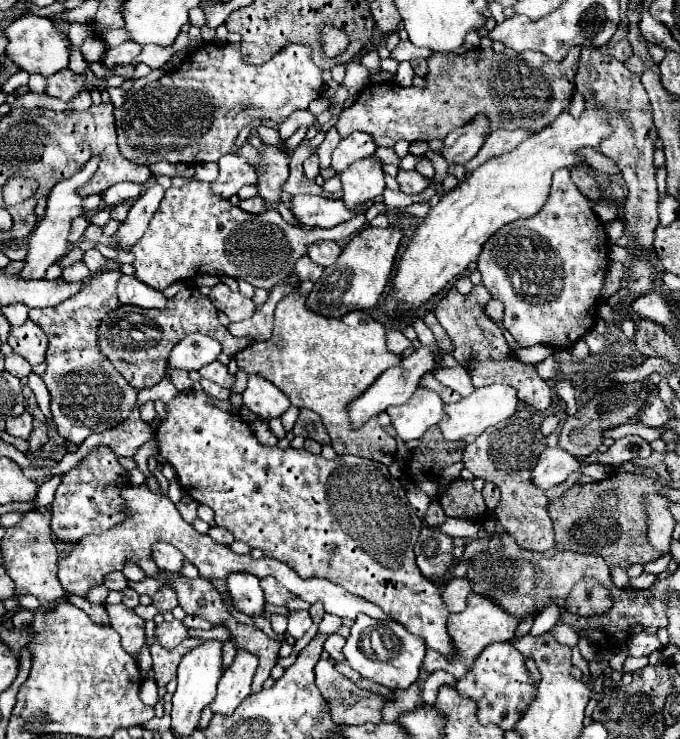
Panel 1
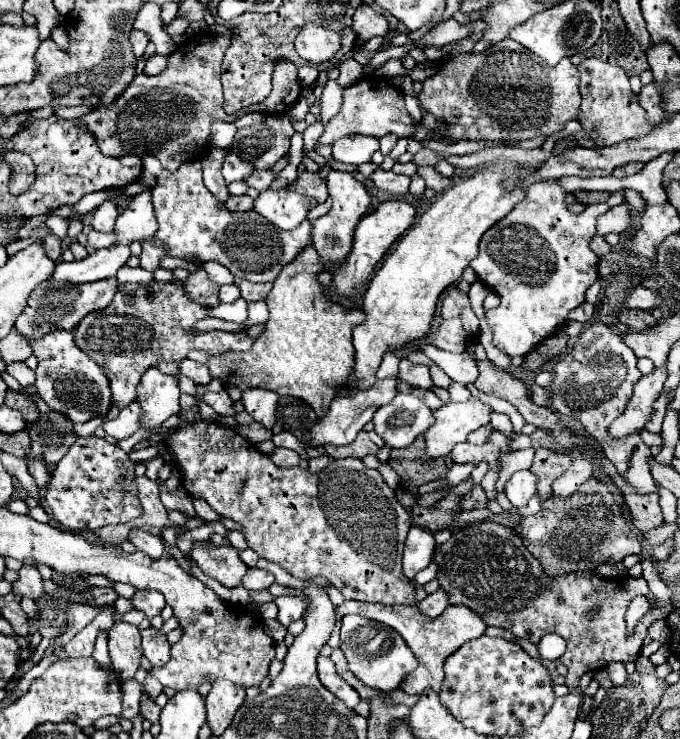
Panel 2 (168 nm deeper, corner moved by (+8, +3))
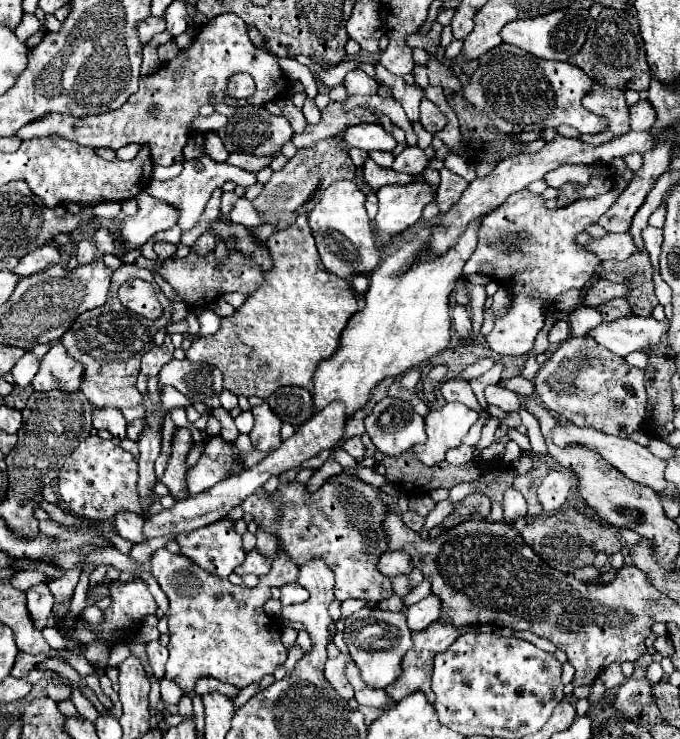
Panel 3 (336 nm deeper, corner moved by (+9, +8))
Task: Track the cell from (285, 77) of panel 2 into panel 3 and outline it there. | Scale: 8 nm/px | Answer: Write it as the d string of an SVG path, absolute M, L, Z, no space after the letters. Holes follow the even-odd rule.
M221 14L209 20L199 34L195 36L189 50L181 50L181 54L167 62L159 72L143 76L139 80L139 92L133 94L119 110L87 116L87 118L73 118L69 114L47 114L27 126L23 126L17 136L21 140L37 138L37 136L61 136L73 140L81 146L91 148L111 148L119 150L127 144L149 144L153 164L171 166L175 158L183 160L183 146L189 138L189 124L193 118L199 116L199 108L203 104L229 104L229 106L243 106L243 104L267 104L275 102L277 98L285 96L289 90L289 80L281 72L277 60L255 48L247 36L246 23L237 14ZM235 74L251 74L255 80L255 94L245 100L227 98L227 82Z

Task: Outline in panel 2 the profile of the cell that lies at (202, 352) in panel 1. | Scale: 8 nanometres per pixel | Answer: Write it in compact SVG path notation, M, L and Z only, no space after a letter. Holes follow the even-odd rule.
M150 367L136 389L136 401L142 405L142 427L158 427L170 415L180 411L178 375L166 375L156 367Z

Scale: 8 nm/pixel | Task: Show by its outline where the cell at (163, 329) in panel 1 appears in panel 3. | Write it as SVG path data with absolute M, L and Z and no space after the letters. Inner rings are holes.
M123 264L121 268L117 268L113 272L111 278L105 306L83 312L73 322L71 330L67 330L67 334L63 334L61 342L63 342L65 350L75 360L79 360L83 364L83 368L85 368L81 392L89 398L91 404L129 408L129 406L137 406L143 400L141 392L135 388L137 374L139 374L139 364L141 364L141 356L155 346L153 344L153 332L157 332L157 328L161 324L159 322L153 324L153 322L149 322L145 318L139 318L139 316L131 314L129 310L125 310L123 304L117 298L118 289L128 280L143 278L143 280L151 282L165 306L167 306L167 298L161 294L159 286L155 284L153 274L149 270L145 270L145 268L137 268L135 264Z

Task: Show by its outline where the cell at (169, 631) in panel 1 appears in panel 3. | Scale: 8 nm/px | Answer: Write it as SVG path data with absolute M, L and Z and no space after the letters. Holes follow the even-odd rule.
M157 640L155 642L147 642L147 656L149 656L149 664L153 668L153 674L161 680L165 676L165 662L169 658L167 648L161 646Z

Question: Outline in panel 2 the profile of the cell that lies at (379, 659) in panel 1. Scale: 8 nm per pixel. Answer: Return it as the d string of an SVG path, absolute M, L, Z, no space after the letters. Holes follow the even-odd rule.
M344 615L340 629L340 649L346 655L350 671L372 689L382 689L386 693L398 689L404 675L416 669L418 659L408 649L404 639L388 625L376 623L372 619L364 619L360 615Z

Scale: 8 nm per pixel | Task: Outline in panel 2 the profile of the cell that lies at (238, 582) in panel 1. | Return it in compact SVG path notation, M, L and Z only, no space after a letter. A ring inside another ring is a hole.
M196 547L190 551L196 565L206 573L208 577L220 581L224 587L234 589L242 585L242 577L248 571L248 567L240 561L238 549L234 547Z

